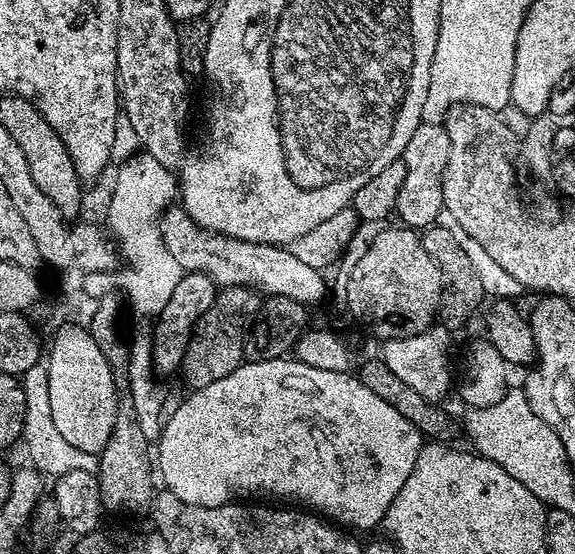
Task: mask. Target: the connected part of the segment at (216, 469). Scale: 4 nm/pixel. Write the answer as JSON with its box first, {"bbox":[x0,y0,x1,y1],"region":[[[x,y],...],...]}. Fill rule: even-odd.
{"bbox":[156,357,424,532],"region":[[[294,357],[265,359],[259,363],[243,362],[241,367],[228,373],[228,377],[220,377],[220,381],[212,381],[212,385],[199,391],[190,391],[187,396],[171,413],[170,420],[168,415],[161,424],[161,435],[156,440],[156,471],[161,482],[162,479],[166,482],[163,483],[165,490],[176,493],[176,497],[180,497],[180,501],[188,501],[188,505],[219,507],[239,497],[258,497],[263,491],[266,495],[279,495],[282,498],[279,500],[301,505],[343,528],[355,532],[370,531],[385,520],[392,501],[396,501],[400,489],[404,489],[404,481],[408,481],[408,473],[412,473],[412,465],[416,465],[416,457],[420,457],[420,449],[424,445],[424,435],[416,425],[410,424],[408,417],[398,413],[388,401],[372,393],[372,389],[362,384],[357,374],[316,369],[299,363]]]}

